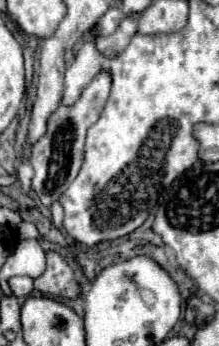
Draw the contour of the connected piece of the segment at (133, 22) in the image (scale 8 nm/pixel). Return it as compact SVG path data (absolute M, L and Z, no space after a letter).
M125 17L121 21L121 25L117 27L115 33L105 35L105 37L99 35L95 39L95 43L97 43L97 49L99 49L101 55L105 55L105 57L117 57L123 49L127 49L129 41L131 41L131 37L135 33L137 33L137 19L135 17Z

